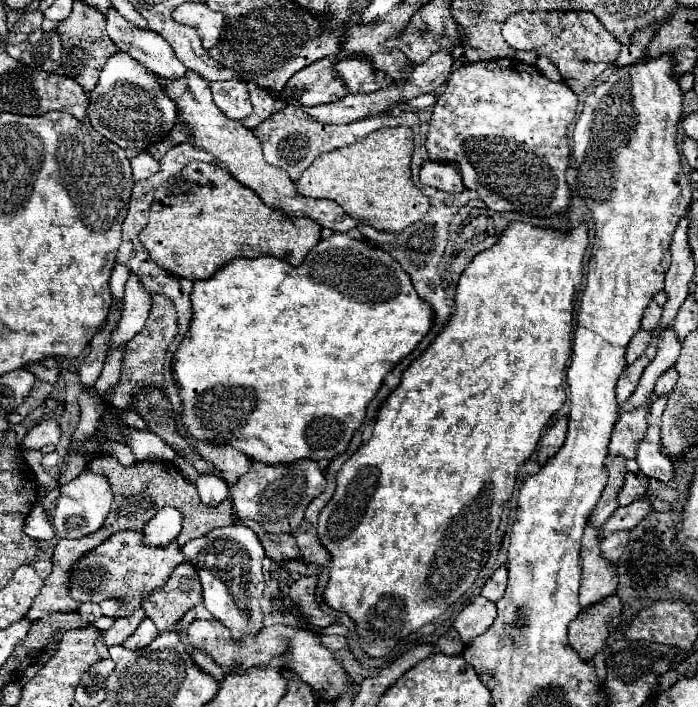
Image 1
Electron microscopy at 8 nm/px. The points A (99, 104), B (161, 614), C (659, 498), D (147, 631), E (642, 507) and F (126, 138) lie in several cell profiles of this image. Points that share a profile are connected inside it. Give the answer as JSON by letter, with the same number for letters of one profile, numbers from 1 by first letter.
{"A":1,"B":2,"C":3,"D":4,"E":5,"F":1}

